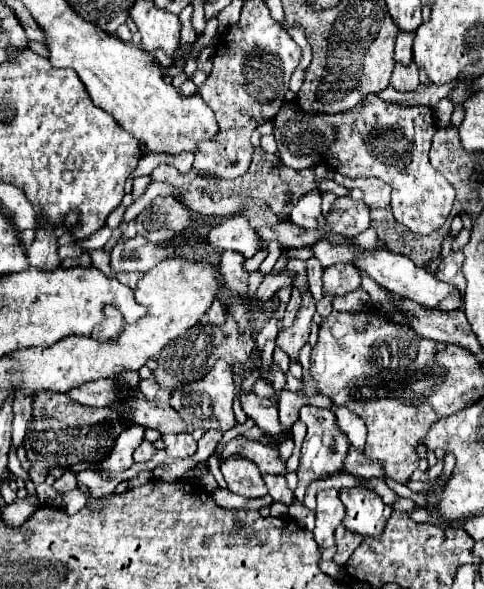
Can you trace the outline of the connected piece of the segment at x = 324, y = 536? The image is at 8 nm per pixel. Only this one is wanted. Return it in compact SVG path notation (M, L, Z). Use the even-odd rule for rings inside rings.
M318 490L316 494L316 530L314 540L320 548L334 546L334 530L342 522L346 508L342 506L342 500L338 498L338 490Z

